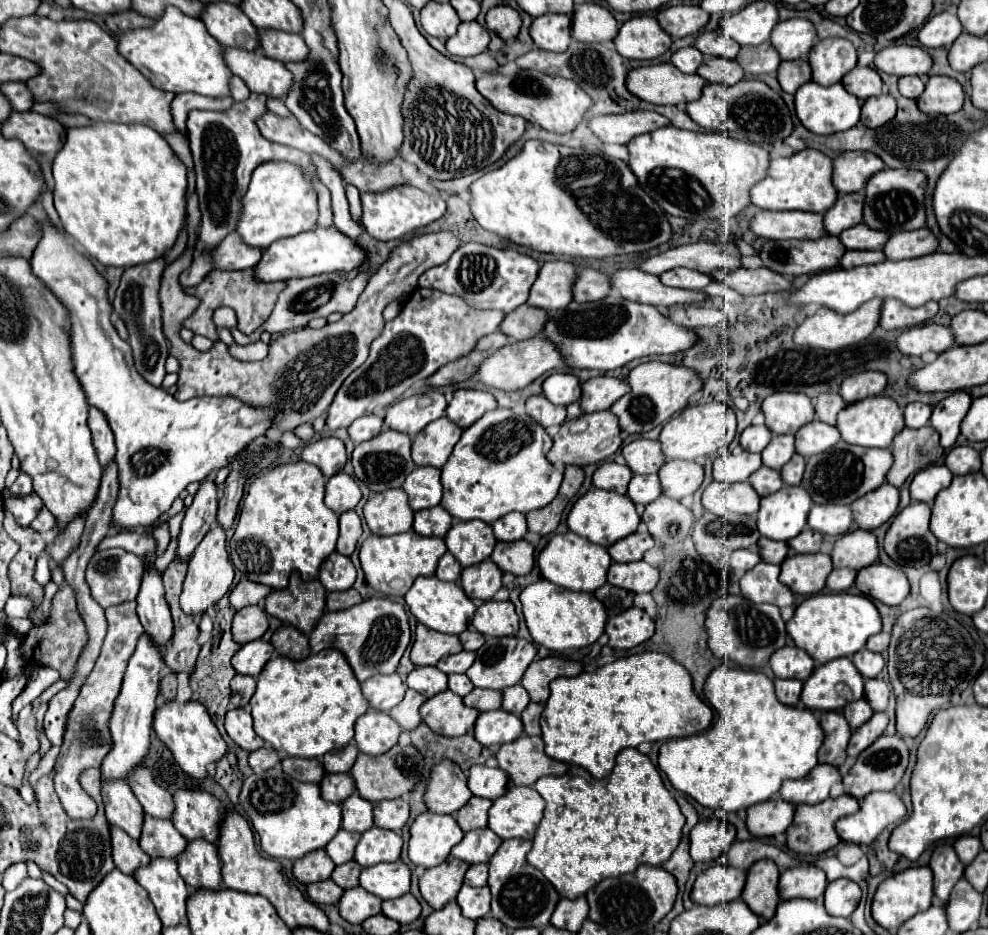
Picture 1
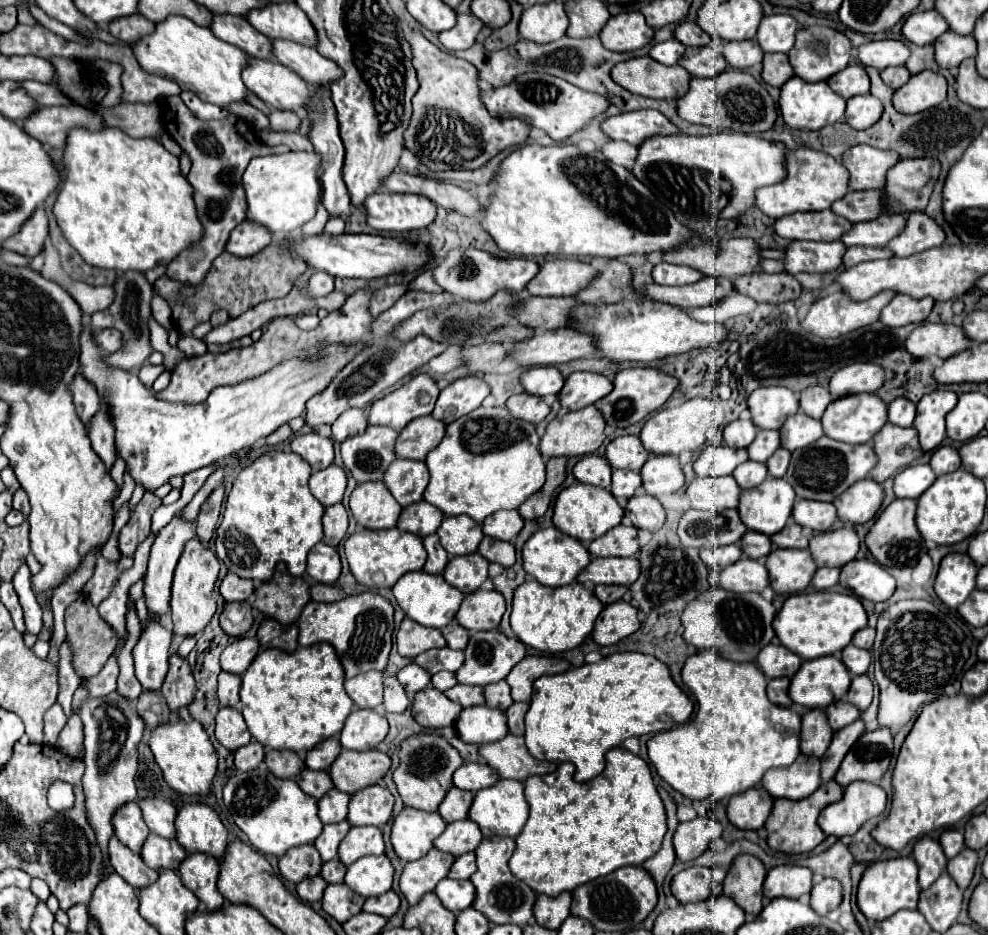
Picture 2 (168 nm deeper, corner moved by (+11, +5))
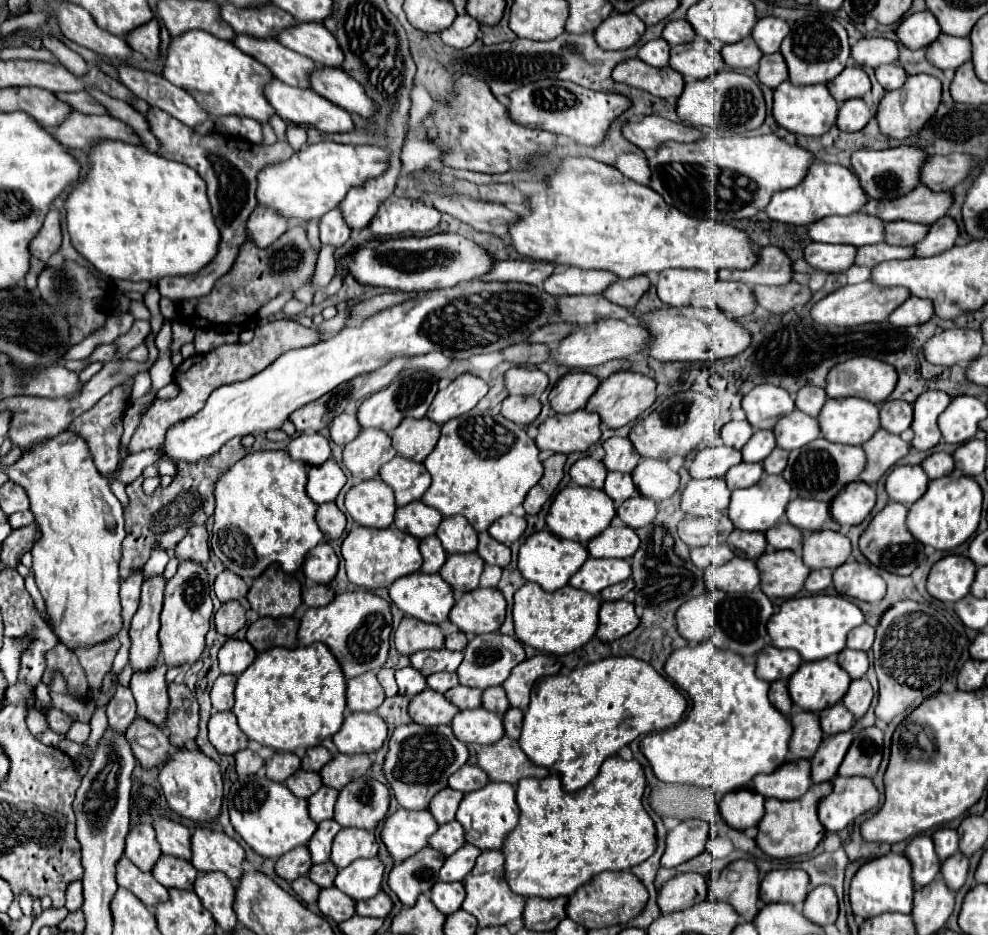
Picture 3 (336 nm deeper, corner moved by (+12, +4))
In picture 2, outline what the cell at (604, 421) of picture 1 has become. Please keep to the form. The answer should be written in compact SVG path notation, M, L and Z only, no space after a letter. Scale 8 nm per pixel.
M587 406L575 412L567 412L563 416L557 416L555 420L551 420L547 424L545 436L541 438L539 450L545 458L551 456L585 456L585 454L593 454L605 440L605 420L601 416L601 412L595 406Z

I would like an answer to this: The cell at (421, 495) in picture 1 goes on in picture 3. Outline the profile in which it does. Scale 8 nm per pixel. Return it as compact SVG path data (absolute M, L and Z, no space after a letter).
M400 455L380 469L380 479L394 489L398 507L422 499L422 493L430 487L430 473L426 467Z

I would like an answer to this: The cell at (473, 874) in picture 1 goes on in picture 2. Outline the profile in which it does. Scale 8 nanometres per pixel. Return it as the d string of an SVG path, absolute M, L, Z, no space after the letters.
M469 852L465 856L457 856L455 858L455 862L451 866L451 872L449 872L449 878L469 880L473 874L475 874L475 854Z

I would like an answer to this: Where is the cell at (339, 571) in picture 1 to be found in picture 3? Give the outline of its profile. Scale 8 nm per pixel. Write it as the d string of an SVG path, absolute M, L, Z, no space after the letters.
M326 541L316 545L306 555L302 571L304 571L306 579L320 583L320 585L328 585L336 577L336 571L338 571L338 557L336 557L334 549Z

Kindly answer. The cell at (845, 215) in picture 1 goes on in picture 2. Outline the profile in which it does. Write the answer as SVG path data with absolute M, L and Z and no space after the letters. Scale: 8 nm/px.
M881 190L847 192L841 200L831 206L831 210L837 216L847 218L851 224L875 220L881 214Z

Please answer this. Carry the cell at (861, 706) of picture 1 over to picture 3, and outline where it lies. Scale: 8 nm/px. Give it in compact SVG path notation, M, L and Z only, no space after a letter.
M836 703L836 705L820 711L818 717L820 717L820 727L822 727L824 735L836 735L836 733L848 731L854 721L852 713L842 703Z

